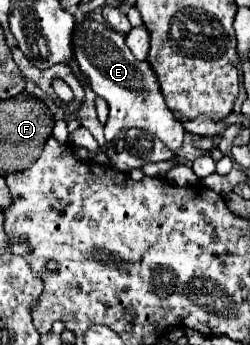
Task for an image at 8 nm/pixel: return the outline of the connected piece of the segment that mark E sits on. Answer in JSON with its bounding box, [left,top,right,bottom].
[72,22,184,152]

